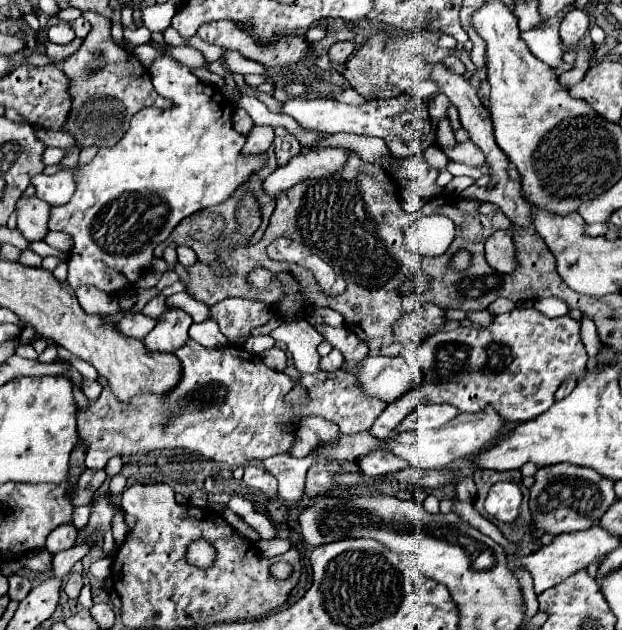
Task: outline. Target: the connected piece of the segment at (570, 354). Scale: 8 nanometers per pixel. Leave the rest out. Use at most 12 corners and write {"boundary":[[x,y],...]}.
{"boundary":[[514,308],[442,334],[442,360],[386,406],[394,438],[416,406],[492,406],[526,422],[586,372],[580,322]]}

